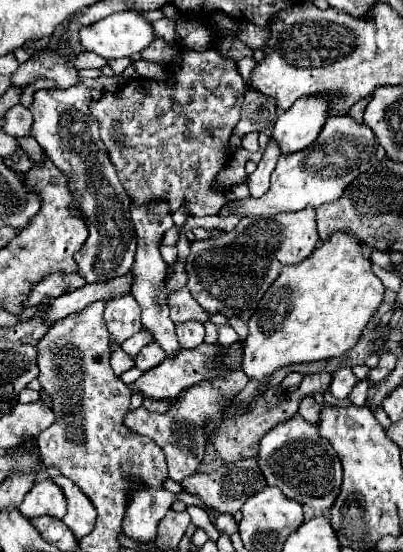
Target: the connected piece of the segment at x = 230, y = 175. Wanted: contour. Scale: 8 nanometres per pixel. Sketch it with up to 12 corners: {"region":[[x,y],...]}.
{"region":[[259,133],[259,151],[240,149],[218,173],[214,187],[232,189],[248,179],[246,161],[259,163],[269,138]]}

